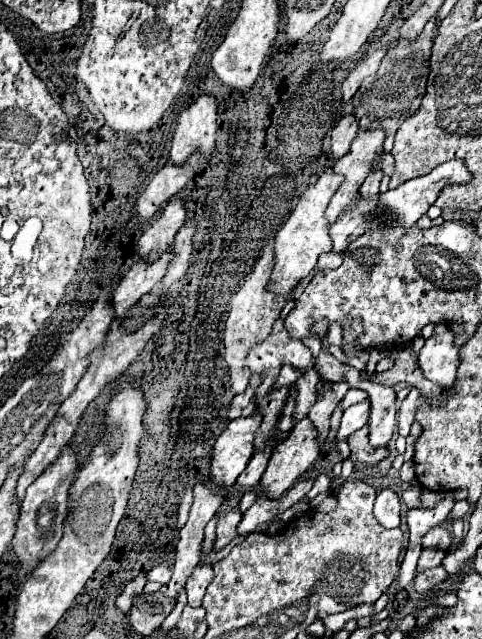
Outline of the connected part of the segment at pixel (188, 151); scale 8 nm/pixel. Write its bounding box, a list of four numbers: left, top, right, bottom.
[170,95,218,165]

